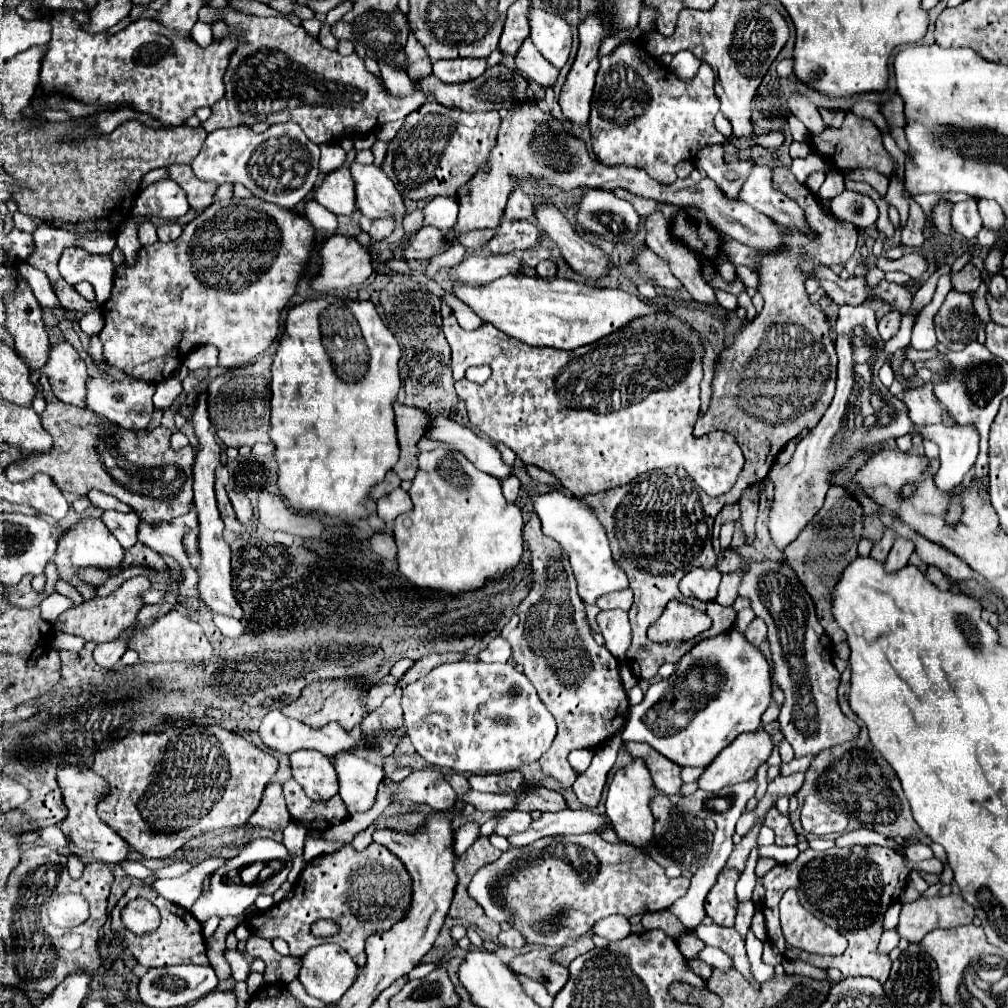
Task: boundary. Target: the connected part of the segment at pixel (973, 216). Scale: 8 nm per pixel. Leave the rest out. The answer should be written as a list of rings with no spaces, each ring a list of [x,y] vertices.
[[[965,200],[965,202],[957,202],[953,206],[953,214],[951,214],[951,224],[955,228],[955,232],[963,234],[965,238],[975,238],[977,232],[981,230],[981,216],[977,212],[977,200]]]

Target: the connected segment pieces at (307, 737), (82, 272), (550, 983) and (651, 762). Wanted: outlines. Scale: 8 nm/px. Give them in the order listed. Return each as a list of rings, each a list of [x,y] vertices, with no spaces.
[[[281,710],[269,712],[263,718],[257,734],[259,734],[259,738],[263,740],[263,744],[267,748],[277,750],[281,754],[293,754],[295,750],[303,750],[303,748],[305,750],[317,750],[317,752],[321,752],[325,756],[331,756],[331,754],[337,754],[337,752],[343,752],[343,750],[367,750],[367,746],[363,746],[365,740],[361,736],[359,728],[355,728],[351,732],[345,732],[341,726],[337,726],[337,722],[329,722],[327,726],[323,726],[319,730],[313,730],[307,724],[299,722],[299,720],[287,718],[285,714],[281,714]]]
[[[67,248],[59,260],[59,272],[71,286],[89,282],[97,298],[109,298],[113,288],[115,266],[109,256],[89,254],[83,248]]]
[[[535,948],[527,954],[519,954],[509,962],[509,968],[513,972],[525,974],[541,984],[547,986],[549,994],[555,996],[567,982],[569,978],[569,970],[567,966],[561,966],[559,962],[555,962],[553,952],[547,948]]]
[[[623,742],[623,748],[631,754],[631,758],[643,760],[643,764],[651,772],[651,780],[655,782],[657,790],[665,792],[666,795],[680,793],[683,785],[681,778],[679,778],[681,766],[677,766],[669,758],[663,758],[663,754],[659,754],[657,750],[651,750],[651,746],[647,746],[645,742],[627,742],[627,744]]]

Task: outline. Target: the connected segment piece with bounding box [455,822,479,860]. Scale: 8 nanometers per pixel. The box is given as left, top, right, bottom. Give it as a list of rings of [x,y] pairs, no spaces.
[[[473,822],[473,824],[461,826],[461,830],[455,834],[455,856],[457,856],[457,860],[477,840],[477,836],[479,836],[479,824]]]

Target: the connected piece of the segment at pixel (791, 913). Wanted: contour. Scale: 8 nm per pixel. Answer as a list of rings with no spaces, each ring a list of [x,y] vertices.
[[[789,888],[781,898],[781,928],[791,946],[809,954],[839,956],[847,948],[847,940],[837,930],[801,906],[793,888]]]

